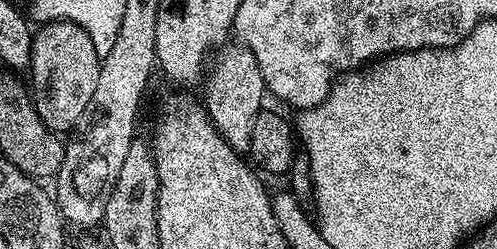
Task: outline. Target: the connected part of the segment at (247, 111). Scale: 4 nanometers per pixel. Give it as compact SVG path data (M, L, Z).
M245 46L230 47L217 49L209 65L208 75L204 80L207 88L204 111L210 116L218 133L226 139L228 146L235 148L240 154L246 154L249 153L252 142L252 122L256 122L256 114L264 111L262 99L267 99L268 93L264 74L260 74L260 66L256 66L254 55Z

